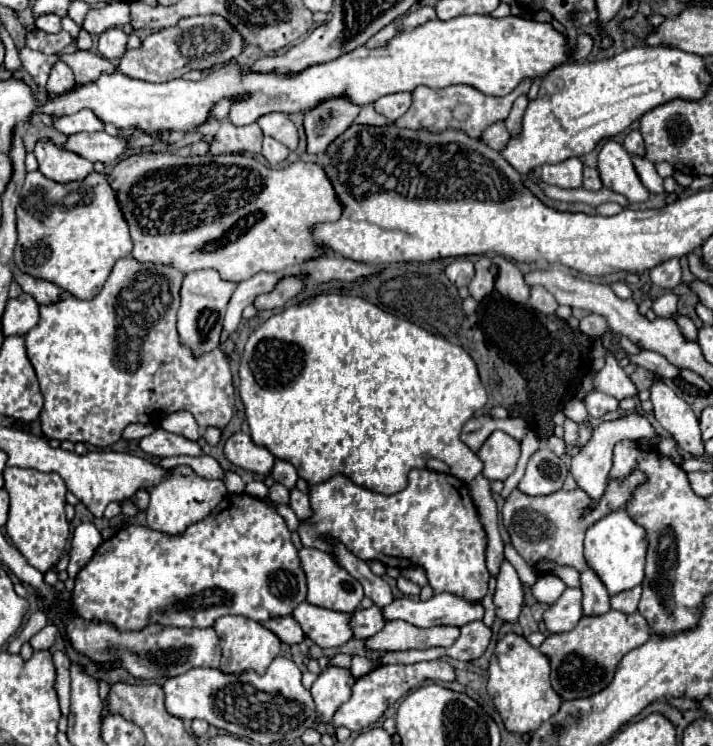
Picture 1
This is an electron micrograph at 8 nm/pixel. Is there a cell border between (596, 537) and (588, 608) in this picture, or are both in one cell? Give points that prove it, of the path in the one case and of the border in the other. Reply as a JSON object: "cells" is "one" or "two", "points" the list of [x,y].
{"cells":"two","points":[[588,567],[591,568],[591,570],[594,570],[597,573],[597,576],[601,578],[603,584],[605,584],[605,586],[607,587],[610,596]]}

